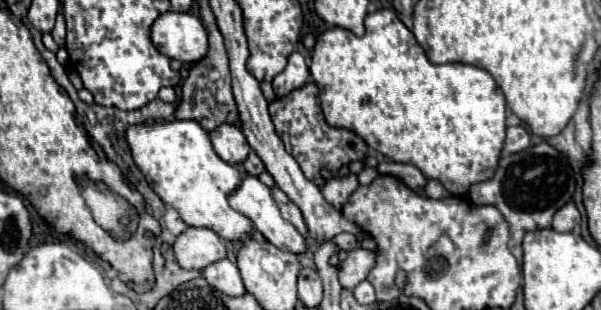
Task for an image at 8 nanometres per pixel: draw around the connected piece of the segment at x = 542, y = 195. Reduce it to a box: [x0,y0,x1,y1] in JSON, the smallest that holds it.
[469,142,575,264]

